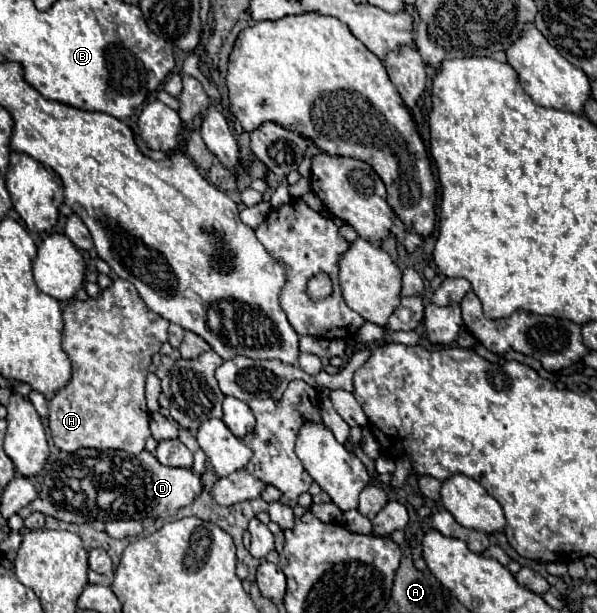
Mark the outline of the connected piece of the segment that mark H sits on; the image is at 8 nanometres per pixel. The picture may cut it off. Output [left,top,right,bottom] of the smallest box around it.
[48,278,168,454]

